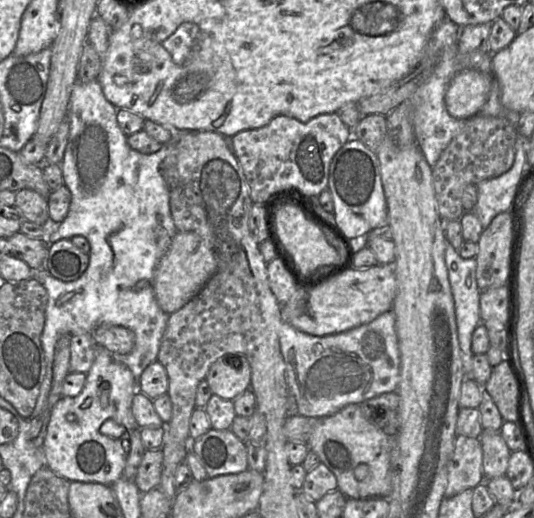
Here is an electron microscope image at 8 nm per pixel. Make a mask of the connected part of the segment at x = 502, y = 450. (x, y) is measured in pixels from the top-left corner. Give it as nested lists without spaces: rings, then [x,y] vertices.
[[[483,430],[480,436],[483,451],[484,480],[506,475],[511,450],[500,431]]]

